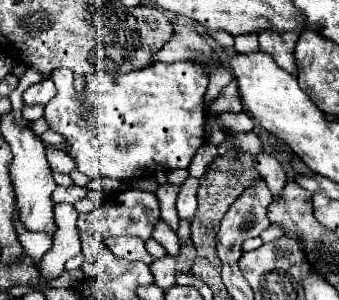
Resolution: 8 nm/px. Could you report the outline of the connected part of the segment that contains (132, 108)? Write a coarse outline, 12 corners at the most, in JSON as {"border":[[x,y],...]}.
{"border":[[192,62],[56,70],[46,104],[76,170],[148,178],[204,144]]}

